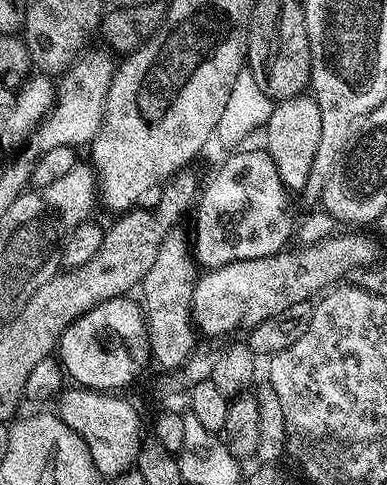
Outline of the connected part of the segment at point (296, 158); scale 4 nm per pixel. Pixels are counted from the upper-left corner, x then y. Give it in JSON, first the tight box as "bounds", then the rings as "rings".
{"bounds":[265,94,321,193],"rings":[[[304,94],[278,101],[265,125],[266,132],[265,151],[273,158],[273,166],[277,166],[284,188],[292,193],[302,193],[309,182],[309,170],[313,170],[313,158],[317,158],[317,145],[321,142],[321,110],[314,95]]]}

